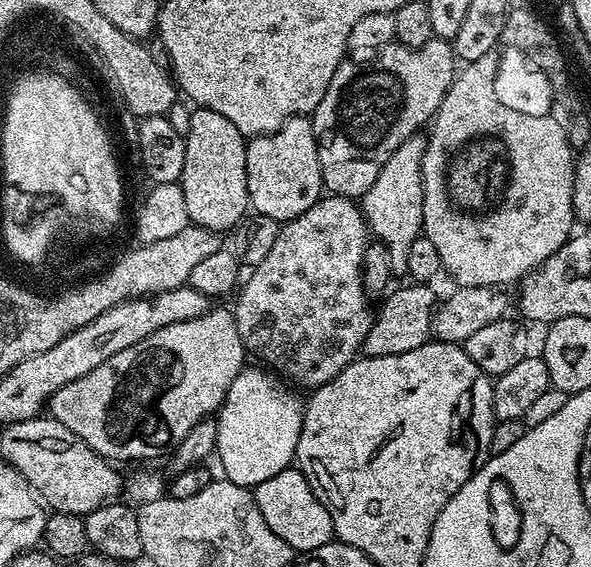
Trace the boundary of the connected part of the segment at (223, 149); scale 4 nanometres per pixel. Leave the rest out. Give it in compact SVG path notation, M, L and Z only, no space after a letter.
M197 107L189 115L189 131L184 132L185 156L180 185L187 205L189 222L195 227L208 227L218 233L232 232L250 210L245 164L246 136L215 113L215 109Z

